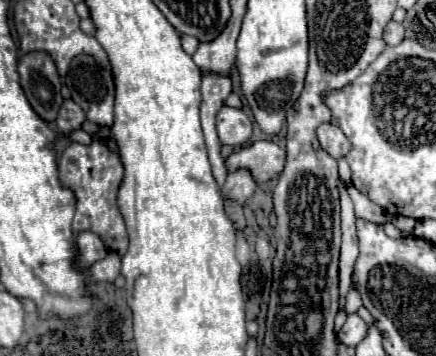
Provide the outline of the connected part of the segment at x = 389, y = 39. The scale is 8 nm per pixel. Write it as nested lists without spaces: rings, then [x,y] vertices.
[[[389,21],[387,27],[385,27],[385,33],[383,33],[383,39],[385,39],[387,45],[399,45],[405,39],[403,25],[397,23],[397,21]]]

